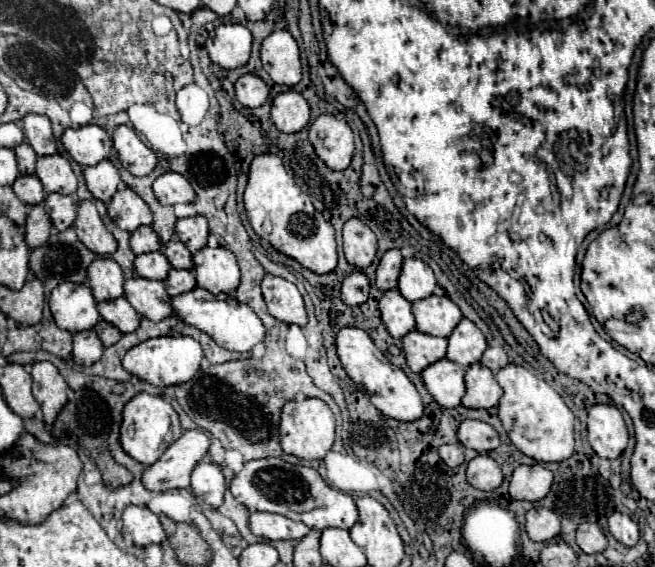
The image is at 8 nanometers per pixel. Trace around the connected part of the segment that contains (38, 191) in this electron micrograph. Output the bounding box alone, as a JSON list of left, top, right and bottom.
[12,176,46,204]

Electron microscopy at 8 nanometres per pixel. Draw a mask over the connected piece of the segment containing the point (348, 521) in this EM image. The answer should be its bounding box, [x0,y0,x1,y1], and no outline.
[230,458,358,530]

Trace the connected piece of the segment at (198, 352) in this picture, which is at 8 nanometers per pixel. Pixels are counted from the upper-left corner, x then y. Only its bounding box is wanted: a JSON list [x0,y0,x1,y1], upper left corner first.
[122,336,204,386]

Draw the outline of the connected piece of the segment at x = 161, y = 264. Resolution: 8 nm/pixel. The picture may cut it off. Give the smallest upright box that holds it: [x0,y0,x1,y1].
[134,250,172,280]

